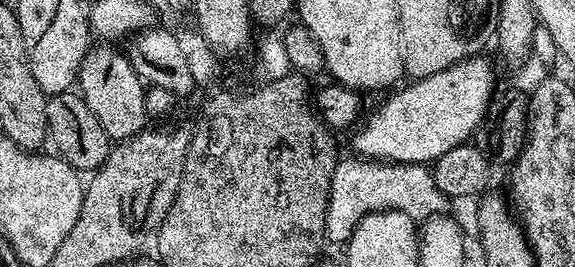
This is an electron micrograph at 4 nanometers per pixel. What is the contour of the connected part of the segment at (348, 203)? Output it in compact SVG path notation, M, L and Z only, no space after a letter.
M363 157L353 158L353 163L337 162L336 171L332 174L332 189L328 192L328 207L324 210L324 233L340 245L347 244L356 224L364 215L375 211L401 211L409 215L412 220L423 221L431 215L443 215L449 210L448 196L434 185L431 170L423 163L389 163L387 161L373 161Z

